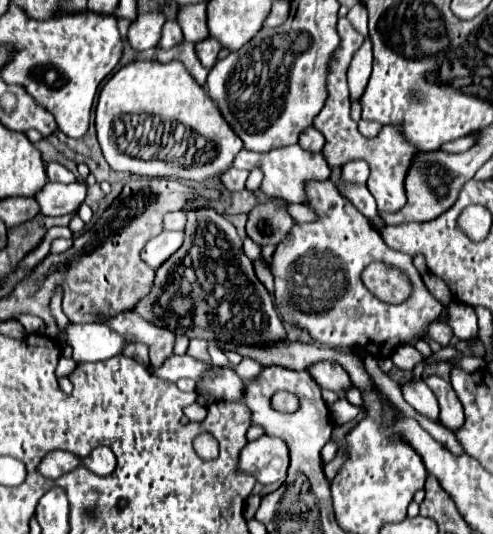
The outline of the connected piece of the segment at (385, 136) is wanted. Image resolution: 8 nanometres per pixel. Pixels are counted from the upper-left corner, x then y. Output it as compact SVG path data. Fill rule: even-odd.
M346 18L338 20L338 36L340 36L340 46L334 50L334 56L328 66L328 76L326 76L328 98L324 102L324 108L314 118L314 128L320 130L326 138L322 154L332 170L342 168L354 160L368 162L370 172L372 172L372 176L368 178L368 190L376 198L378 210L380 212L398 212L398 208L402 208L402 204L406 202L406 192L402 188L402 180L406 176L406 168L410 166L414 152L418 152L418 150L414 146L406 144L406 140L402 140L402 134L398 132L398 128L384 126L376 138L366 138L358 132L356 122L350 118L350 96L348 96L348 84L346 84L346 70L352 60L352 54L364 42L364 36L360 36Z

